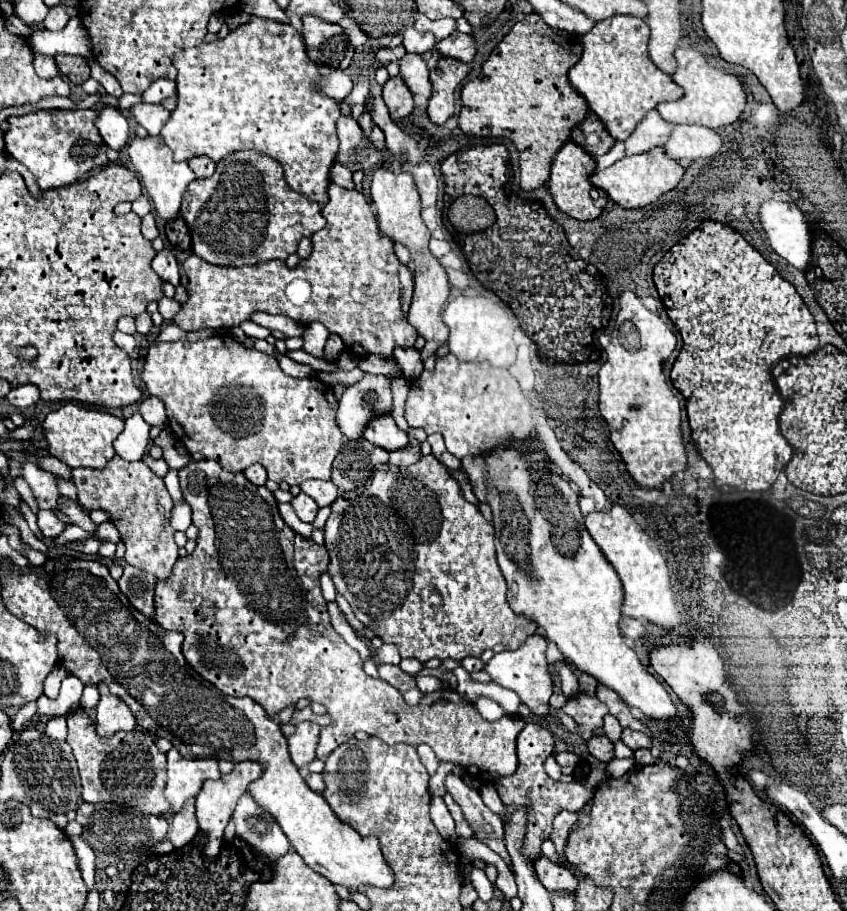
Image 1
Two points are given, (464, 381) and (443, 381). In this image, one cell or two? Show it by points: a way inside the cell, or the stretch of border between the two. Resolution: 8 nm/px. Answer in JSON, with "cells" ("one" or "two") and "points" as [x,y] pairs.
{"cells":"one","points":[[454,384]]}

